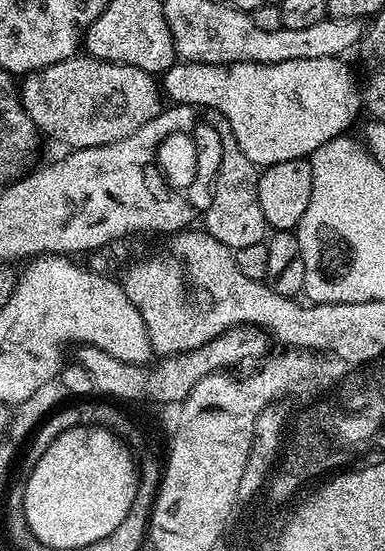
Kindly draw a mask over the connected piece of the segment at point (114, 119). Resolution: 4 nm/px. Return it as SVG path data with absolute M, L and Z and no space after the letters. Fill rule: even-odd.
M90 57L57 61L57 65L22 76L19 97L40 132L64 143L67 149L121 141L137 133L165 106L160 80L152 72Z

